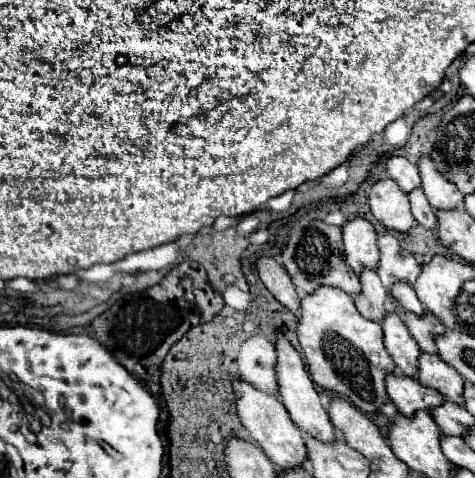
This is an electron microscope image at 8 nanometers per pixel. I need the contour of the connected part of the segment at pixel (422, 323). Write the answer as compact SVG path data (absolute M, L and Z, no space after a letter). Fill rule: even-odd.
M406 314L406 326L408 332L414 336L414 340L418 342L420 350L426 354L436 354L436 344L434 344L434 336L440 336L442 332L446 332L446 328L440 324L440 320L434 318L434 314L426 314L426 316L414 316L414 314Z

